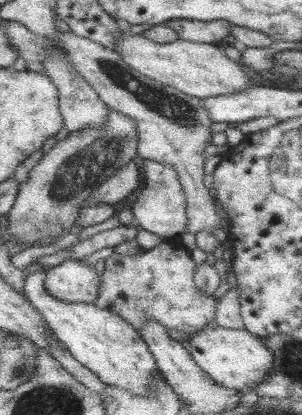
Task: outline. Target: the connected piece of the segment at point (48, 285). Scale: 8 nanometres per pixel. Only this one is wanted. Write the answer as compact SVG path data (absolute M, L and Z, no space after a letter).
M65 260L46 269L45 289L59 301L94 303L99 293L100 276L87 261Z

